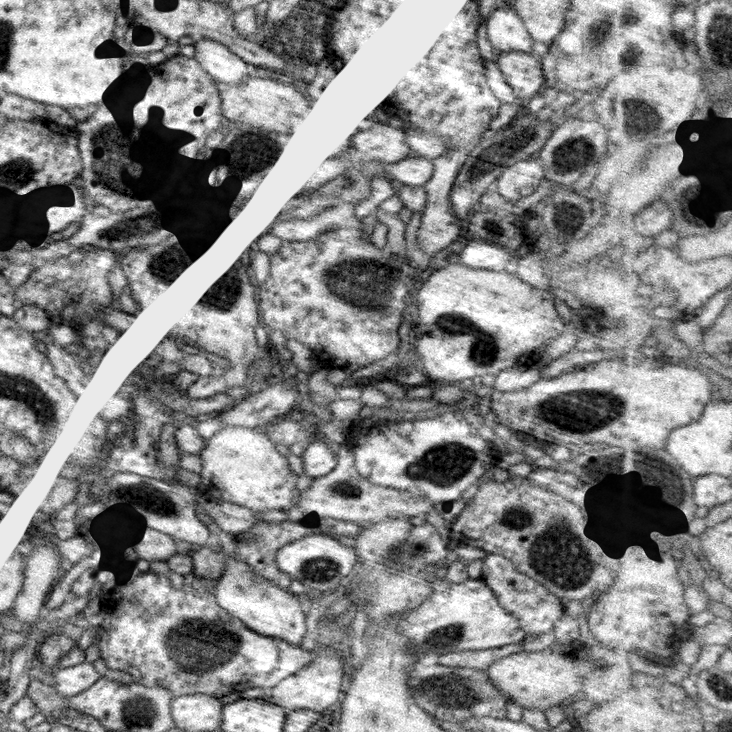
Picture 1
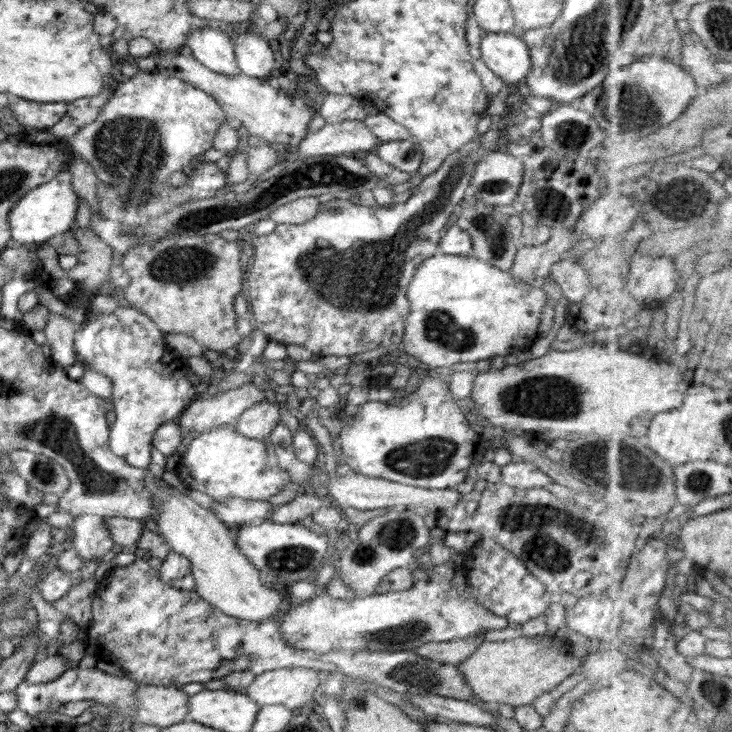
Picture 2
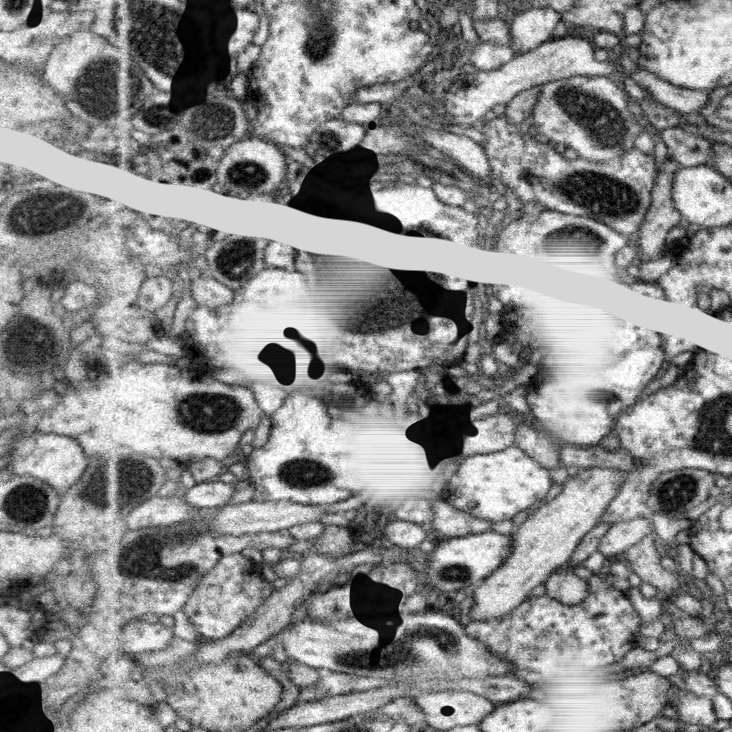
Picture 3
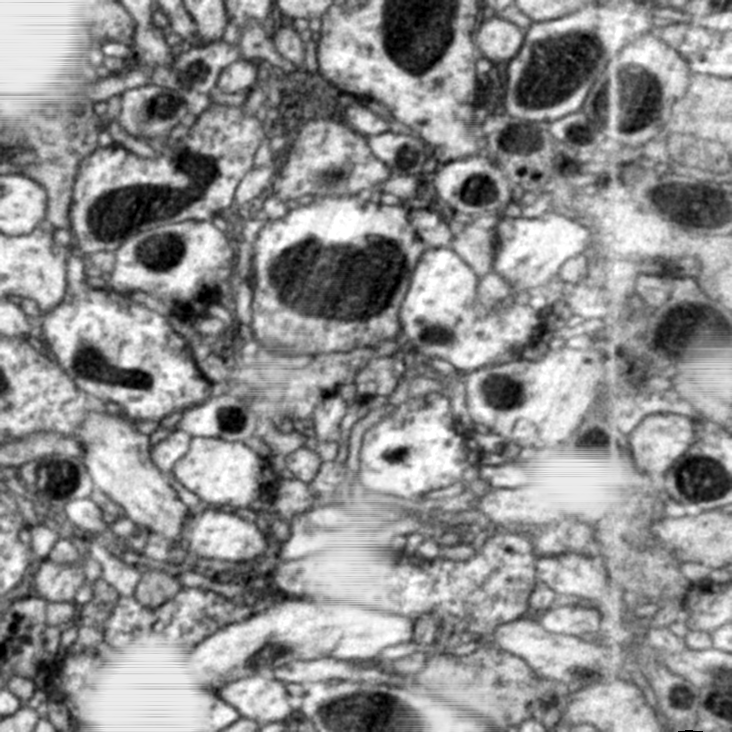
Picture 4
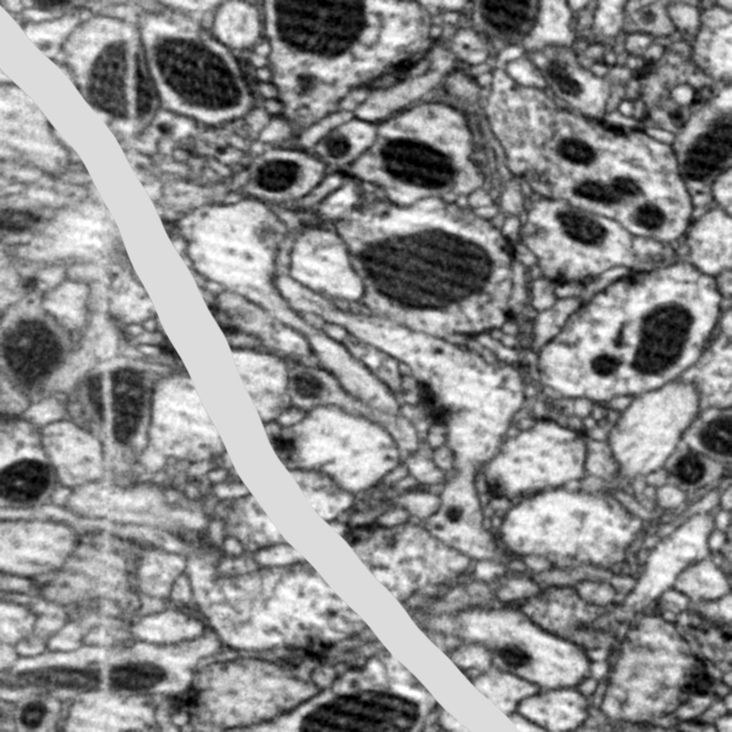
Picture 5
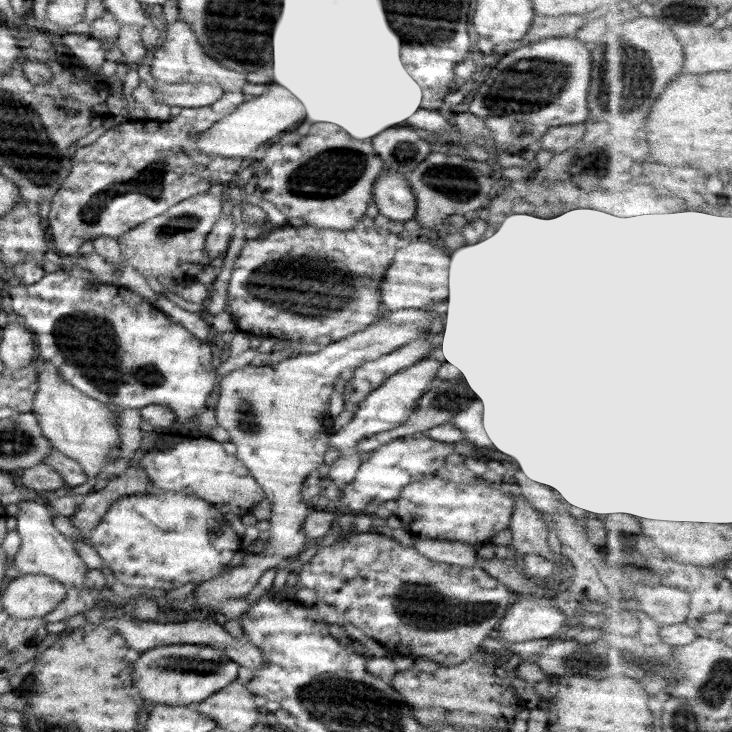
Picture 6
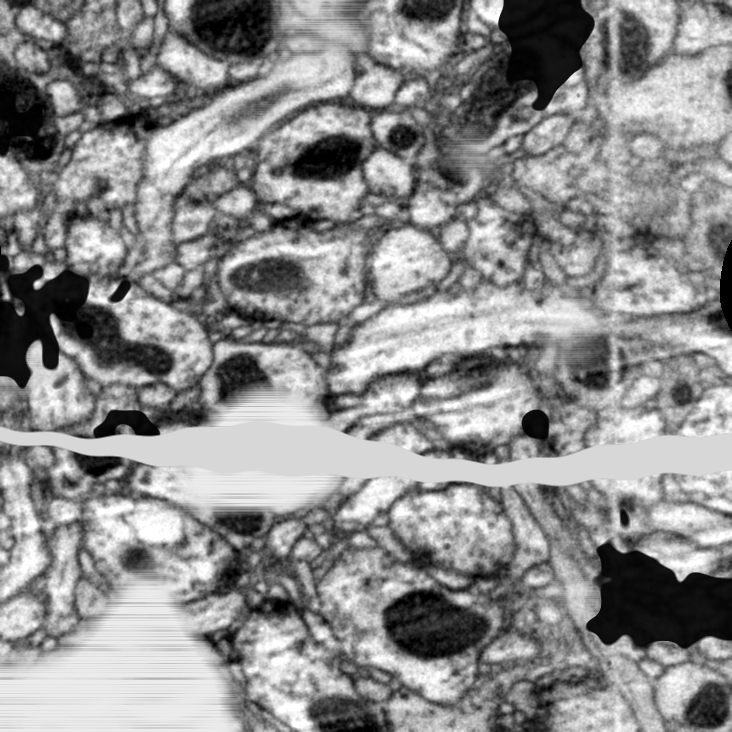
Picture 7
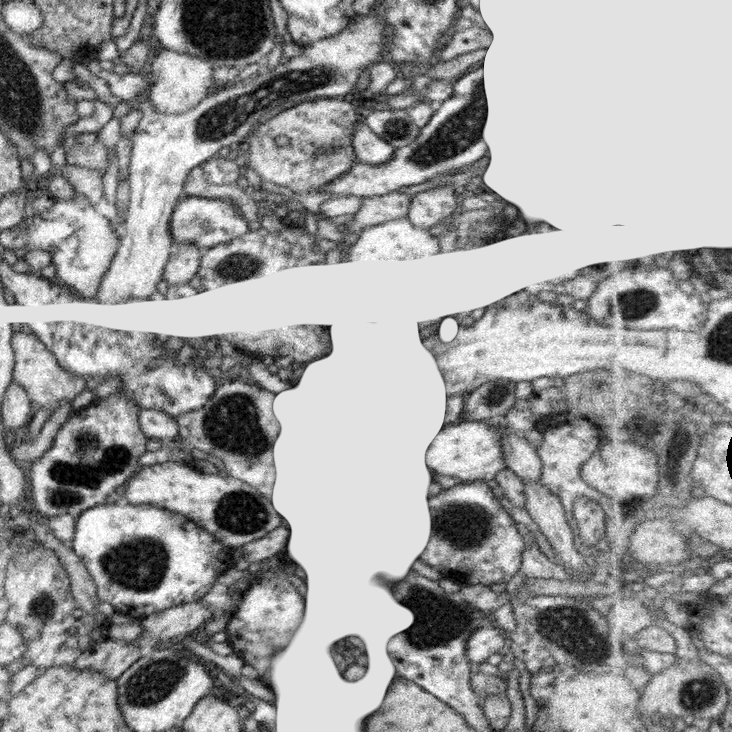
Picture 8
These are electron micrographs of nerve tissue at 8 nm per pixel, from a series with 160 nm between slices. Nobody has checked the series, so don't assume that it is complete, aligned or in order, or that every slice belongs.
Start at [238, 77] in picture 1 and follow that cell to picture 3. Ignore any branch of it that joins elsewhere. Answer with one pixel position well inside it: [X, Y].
[531, 28]

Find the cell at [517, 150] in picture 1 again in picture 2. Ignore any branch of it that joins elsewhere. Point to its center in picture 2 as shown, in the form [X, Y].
[339, 285]

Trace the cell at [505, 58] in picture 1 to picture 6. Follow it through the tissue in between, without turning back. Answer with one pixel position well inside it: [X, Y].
[503, 16]

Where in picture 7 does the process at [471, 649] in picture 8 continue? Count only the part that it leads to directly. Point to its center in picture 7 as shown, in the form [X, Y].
[505, 650]

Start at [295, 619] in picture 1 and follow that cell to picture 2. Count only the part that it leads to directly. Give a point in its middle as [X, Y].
[223, 576]

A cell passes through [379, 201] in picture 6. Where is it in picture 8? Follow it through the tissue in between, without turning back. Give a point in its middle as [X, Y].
[371, 150]

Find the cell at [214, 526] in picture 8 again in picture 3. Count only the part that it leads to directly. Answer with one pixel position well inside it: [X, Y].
[495, 486]

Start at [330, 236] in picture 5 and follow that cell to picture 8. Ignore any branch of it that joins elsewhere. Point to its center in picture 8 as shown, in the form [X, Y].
[383, 253]

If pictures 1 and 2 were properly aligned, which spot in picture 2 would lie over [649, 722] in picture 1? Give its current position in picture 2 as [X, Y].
[641, 716]

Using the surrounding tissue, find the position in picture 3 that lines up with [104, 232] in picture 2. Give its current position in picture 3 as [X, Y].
[630, 220]

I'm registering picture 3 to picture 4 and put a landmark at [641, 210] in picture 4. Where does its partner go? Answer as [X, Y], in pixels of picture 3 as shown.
[87, 223]

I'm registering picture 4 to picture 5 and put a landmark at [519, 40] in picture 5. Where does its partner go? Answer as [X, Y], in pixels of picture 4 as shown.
[229, 52]

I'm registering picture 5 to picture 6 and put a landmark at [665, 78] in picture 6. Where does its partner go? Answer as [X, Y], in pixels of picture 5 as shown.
[82, 67]

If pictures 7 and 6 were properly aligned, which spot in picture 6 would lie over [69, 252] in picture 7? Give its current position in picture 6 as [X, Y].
[69, 267]

